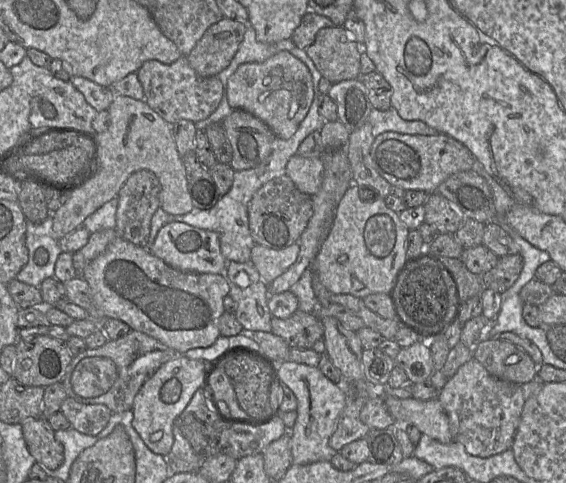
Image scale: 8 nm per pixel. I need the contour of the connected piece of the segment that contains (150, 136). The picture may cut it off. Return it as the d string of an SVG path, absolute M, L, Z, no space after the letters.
M116 94L108 108L110 125L103 133L97 133L99 151L97 165L91 179L71 193L70 199L54 211L52 237L64 239L103 204L118 197L127 178L138 170L150 170L160 181L160 207L170 215L185 215L194 208L188 191L183 159L178 153L172 125L156 113L145 100Z

